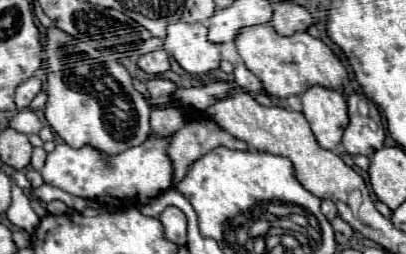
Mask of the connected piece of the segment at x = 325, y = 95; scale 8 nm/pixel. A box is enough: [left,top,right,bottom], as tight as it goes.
[301,86,349,152]

